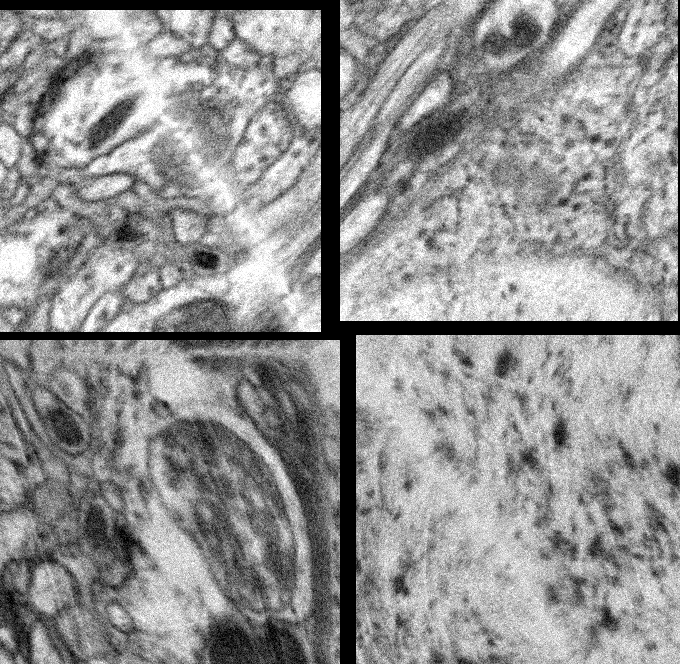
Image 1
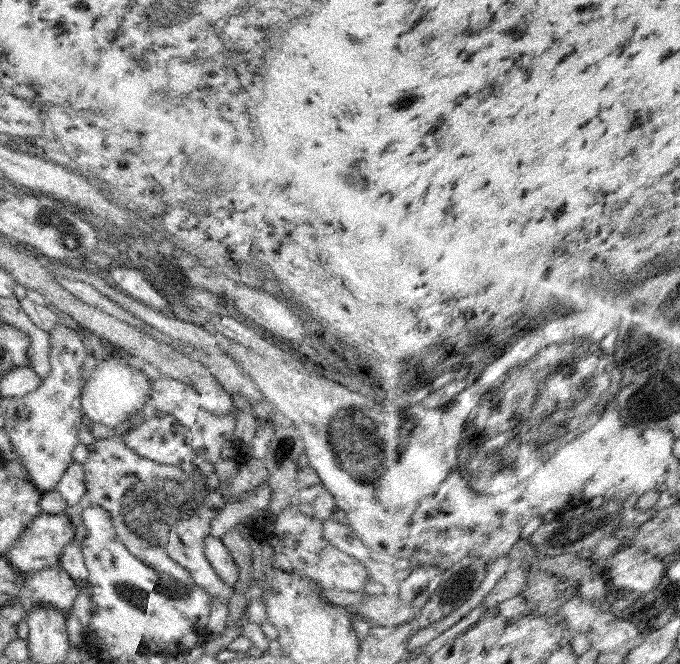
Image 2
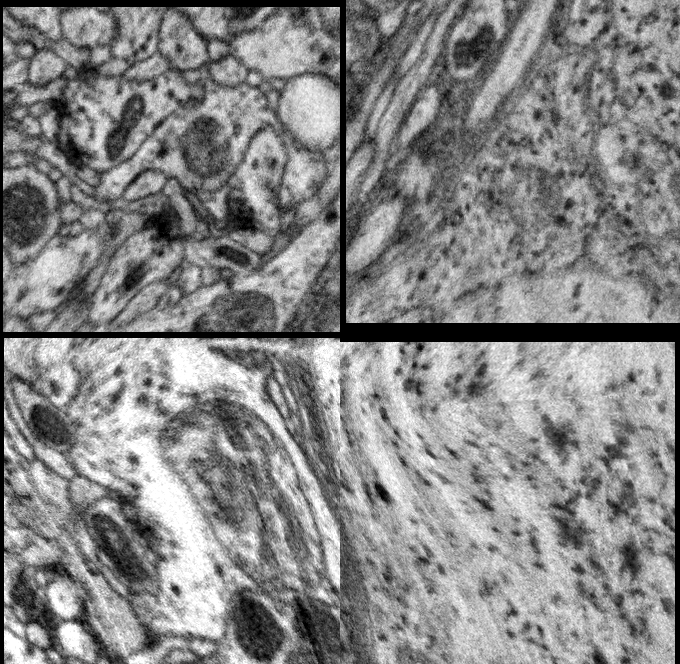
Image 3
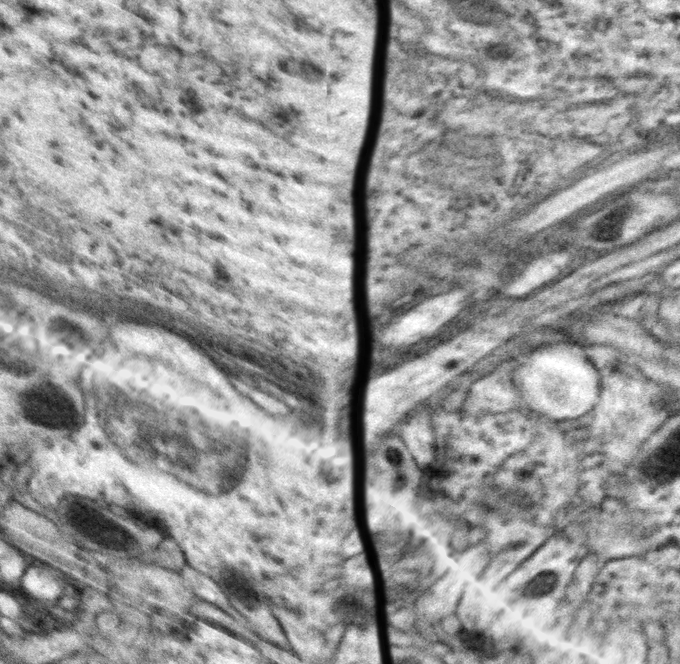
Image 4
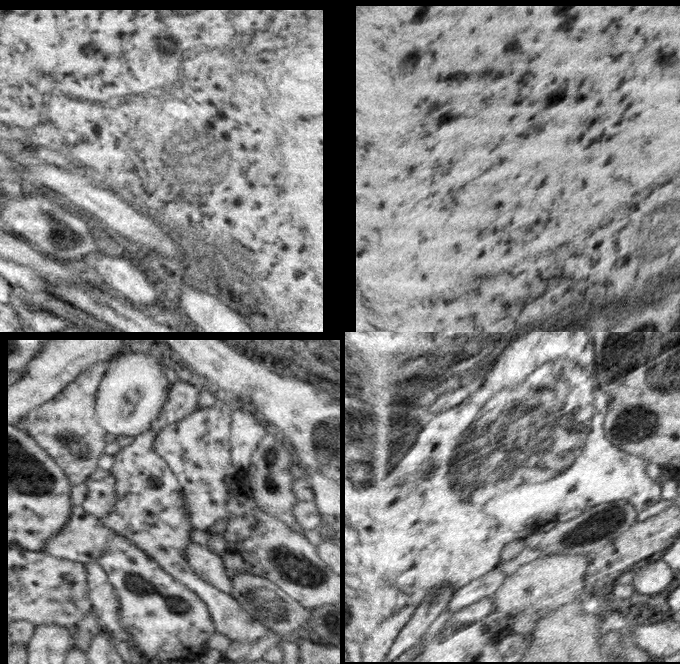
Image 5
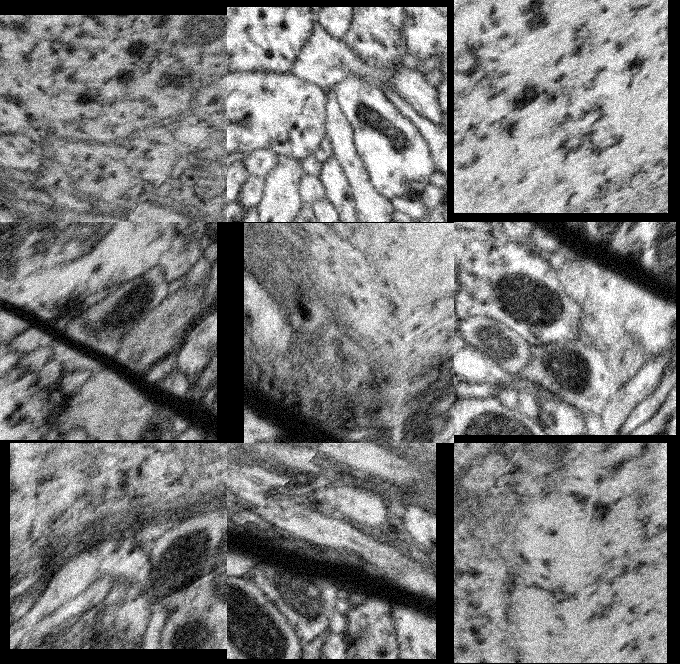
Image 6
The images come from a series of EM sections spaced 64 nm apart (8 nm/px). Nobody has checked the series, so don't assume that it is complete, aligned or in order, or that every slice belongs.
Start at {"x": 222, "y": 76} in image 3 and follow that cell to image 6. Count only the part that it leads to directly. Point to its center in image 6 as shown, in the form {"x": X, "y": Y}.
{"x": 336, "y": 17}

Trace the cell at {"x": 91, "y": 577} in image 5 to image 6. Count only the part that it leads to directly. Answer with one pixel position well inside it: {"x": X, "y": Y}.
{"x": 374, "y": 214}

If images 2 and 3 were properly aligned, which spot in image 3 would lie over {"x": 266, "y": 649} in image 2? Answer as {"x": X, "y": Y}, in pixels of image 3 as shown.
{"x": 58, "y": 218}

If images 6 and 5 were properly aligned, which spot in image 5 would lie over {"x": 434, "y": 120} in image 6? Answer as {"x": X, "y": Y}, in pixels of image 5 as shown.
{"x": 218, "y": 587}

